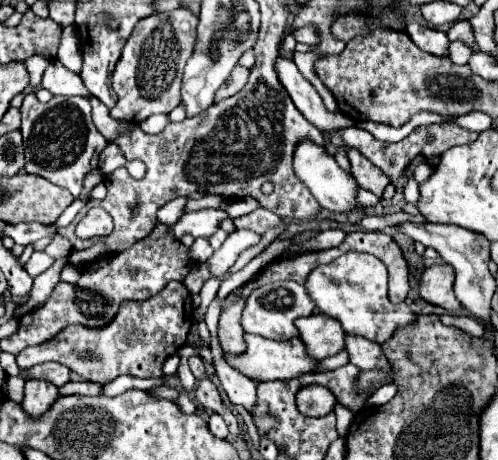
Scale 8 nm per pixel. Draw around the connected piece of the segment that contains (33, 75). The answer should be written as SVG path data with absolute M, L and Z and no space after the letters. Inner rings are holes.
M30 56L26 62L26 70L30 74L30 88L38 88L40 80L42 80L42 74L44 74L44 68L50 64L50 60L46 56Z

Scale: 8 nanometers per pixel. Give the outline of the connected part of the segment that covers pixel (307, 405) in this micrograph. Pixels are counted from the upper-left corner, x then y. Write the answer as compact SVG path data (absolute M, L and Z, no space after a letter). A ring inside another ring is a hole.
M306 386L296 394L296 402L298 402L298 410L304 416L312 416L312 418L322 418L330 412L334 412L336 406L336 396L324 388L324 386Z

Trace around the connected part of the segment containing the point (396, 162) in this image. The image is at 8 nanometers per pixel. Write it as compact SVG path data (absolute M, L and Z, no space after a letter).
M430 124L430 126L420 126L416 128L408 138L396 142L396 144L386 144L386 142L380 142L376 140L370 132L362 130L358 127L346 128L340 132L340 136L344 138L346 146L354 146L356 150L360 150L372 164L376 164L390 180L398 180L406 166L410 164L410 160L414 160L416 156L422 156L422 158L432 158L432 156L440 156L444 150L452 148L452 146L458 146L458 144L468 144L468 142L474 142L478 138L476 132L470 132L470 130L464 130L456 124Z

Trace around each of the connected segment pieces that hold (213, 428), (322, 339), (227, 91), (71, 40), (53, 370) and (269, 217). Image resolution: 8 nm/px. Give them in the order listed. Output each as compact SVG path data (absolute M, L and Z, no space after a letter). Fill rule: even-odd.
M212 414L210 420L208 420L208 426L210 426L210 432L212 432L214 436L218 436L218 438L226 438L226 436L228 436L228 426L226 426L226 422L222 420L222 416Z
M312 314L296 320L296 328L302 334L302 340L308 348L308 354L316 360L324 360L328 356L338 354L344 348L344 330L332 316Z
M236 66L236 68L232 70L230 78L228 78L228 80L222 84L222 88L216 92L216 102L224 100L224 98L230 98L230 96L234 96L236 92L240 92L240 90L244 88L246 80L248 80L248 74L250 74L248 68Z
M64 28L64 34L62 34L62 42L60 42L60 50L58 50L58 62L62 62L70 72L78 74L80 68L82 68L82 56L80 56L80 38L76 36L76 30L70 28L70 34L66 34L66 28Z
M44 362L44 364L36 364L28 370L20 370L20 378L24 378L24 380L40 378L40 380L52 382L56 388L60 388L70 380L70 370L56 362Z
M258 208L246 216L240 216L240 218L234 218L234 226L236 228L248 228L248 230L254 230L258 234L264 234L268 228L276 226L280 222L280 218L270 212L270 210L264 210L264 208Z

